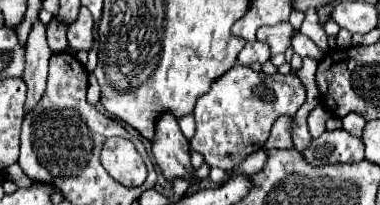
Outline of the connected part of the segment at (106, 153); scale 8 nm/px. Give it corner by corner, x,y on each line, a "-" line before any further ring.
109,137
101,149
101,163
122,185
137,187
147,178
147,168
135,145
123,137

